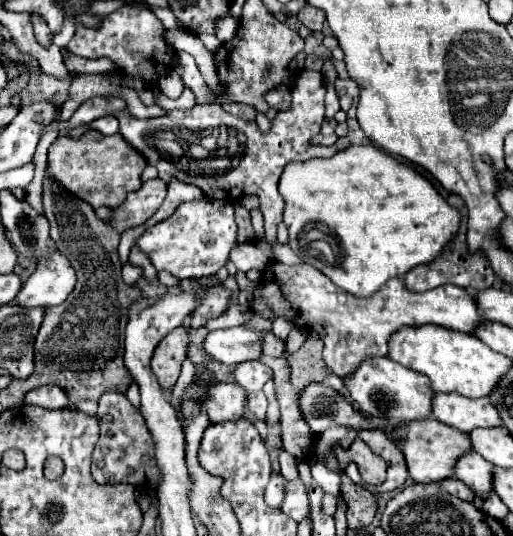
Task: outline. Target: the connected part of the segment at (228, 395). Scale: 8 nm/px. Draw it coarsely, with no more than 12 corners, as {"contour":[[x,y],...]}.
{"contour":[[236,383],[210,387],[202,409],[212,423],[244,415],[246,391]]}

